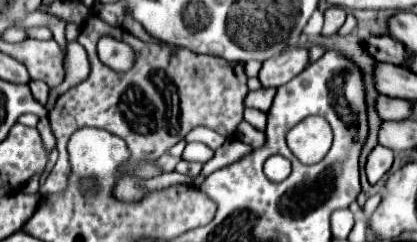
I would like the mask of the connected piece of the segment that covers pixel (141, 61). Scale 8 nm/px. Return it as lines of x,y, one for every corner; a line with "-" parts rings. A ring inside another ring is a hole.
90,16
82,26
78,42
88,52
90,74
84,82
64,92
62,98
58,100
58,106
54,106
48,114
60,156
54,170
48,174
44,186
40,186
42,196
66,188
66,180
70,174
66,144
68,138
78,128
92,126
92,128
108,130
120,136
128,144
132,158
158,160
166,150
170,150
196,126
208,126
230,138
242,120
244,98
248,94
244,64
240,62
234,64
216,56
194,54
188,48
146,44
134,38
130,32
126,32
126,36
122,32
124,32
122,28
108,26
98,16
-
102,36
118,36
120,40
126,40
126,44
132,46
136,60
128,72
116,72
100,62
96,44
-
158,88
160,88
160,96
158,96

